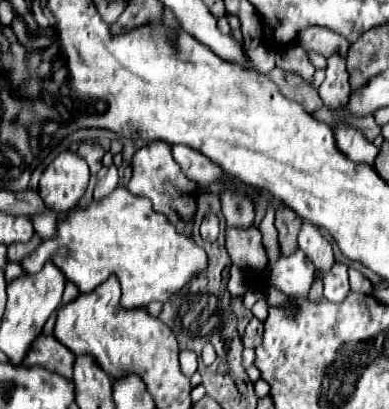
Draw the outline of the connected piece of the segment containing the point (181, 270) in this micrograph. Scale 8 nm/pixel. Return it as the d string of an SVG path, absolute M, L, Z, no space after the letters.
M117 187L99 203L93 201L87 209L73 211L65 221L59 221L57 237L43 241L35 253L25 257L21 261L23 271L37 273L49 259L81 293L89 293L115 273L123 289L123 307L145 307L151 301L165 303L207 269L205 249L191 235L179 233L163 213L153 209L147 197L133 195L125 187Z

